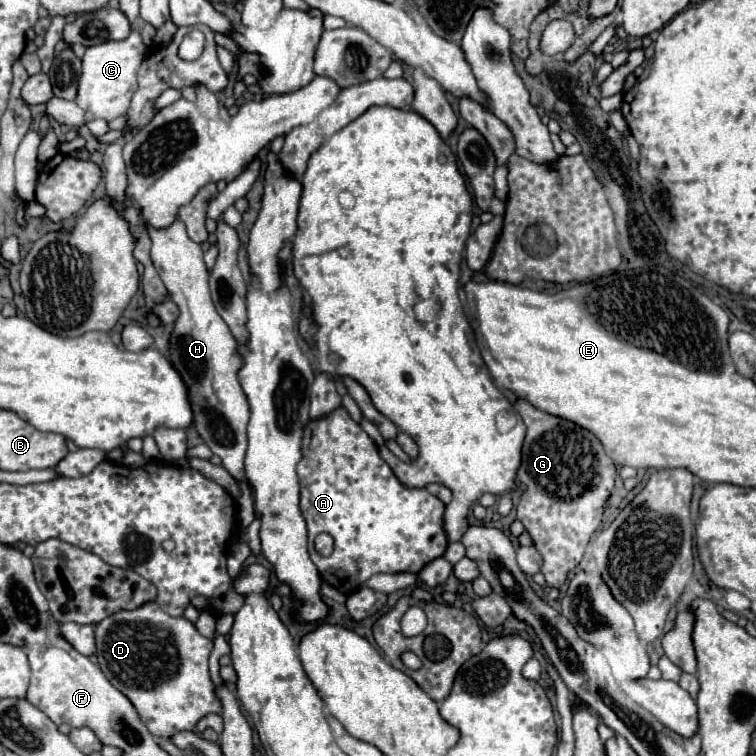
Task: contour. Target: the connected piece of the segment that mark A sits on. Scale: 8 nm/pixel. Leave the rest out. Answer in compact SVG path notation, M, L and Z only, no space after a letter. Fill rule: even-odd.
M338 407L322 419L312 419L304 429L302 459L298 463L300 477L300 511L308 527L310 559L318 567L322 579L336 587L340 593L356 591L362 581L368 581L374 573L420 573L420 567L446 551L448 539L442 527L444 503L426 489L404 487L388 463L380 457L374 441L362 431L362 427L348 415L344 407ZM318 533L330 533L334 537L334 553L320 557L314 549Z

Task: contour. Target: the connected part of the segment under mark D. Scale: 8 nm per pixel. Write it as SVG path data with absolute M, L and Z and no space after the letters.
M158 603L106 617L96 625L96 647L98 667L130 699L152 735L168 739L178 731L194 731L202 717L222 713L208 675L212 639L202 637L188 619L164 613Z

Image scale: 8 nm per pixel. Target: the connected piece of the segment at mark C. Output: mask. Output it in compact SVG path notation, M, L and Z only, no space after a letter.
M132 31L122 41L106 41L94 47L88 47L82 57L82 75L78 81L76 103L86 111L86 121L104 119L112 121L128 111L130 99L136 93L136 73L144 61L146 45L138 31Z

